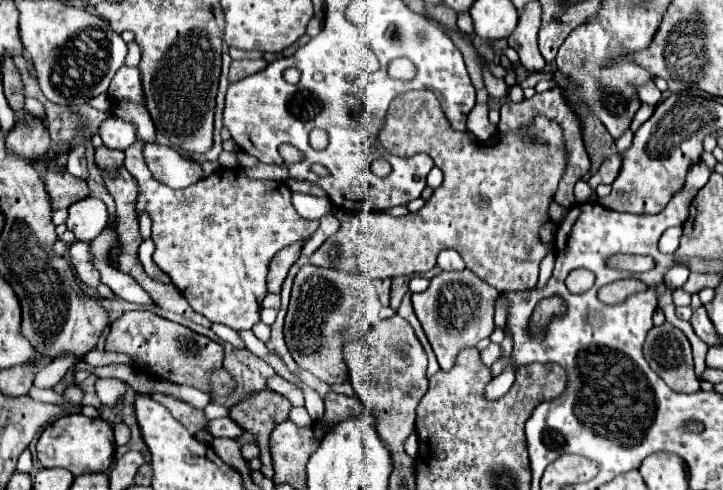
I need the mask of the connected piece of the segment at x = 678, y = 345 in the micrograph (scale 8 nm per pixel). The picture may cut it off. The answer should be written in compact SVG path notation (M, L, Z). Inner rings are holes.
M663 323L653 327L647 333L645 359L651 369L663 377L663 381L679 393L695 393L699 391L699 379L693 371L691 345L683 331L675 329L671 323Z

